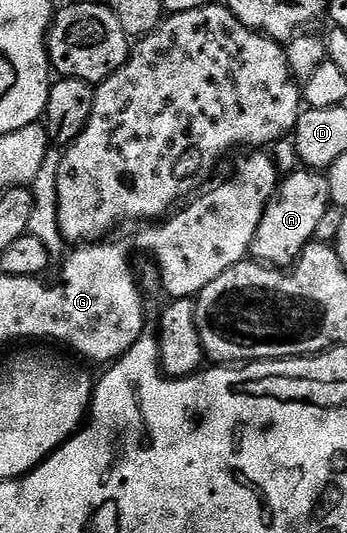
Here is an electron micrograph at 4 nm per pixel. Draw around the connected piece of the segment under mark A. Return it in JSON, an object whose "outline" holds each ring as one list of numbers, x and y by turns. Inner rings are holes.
{"outline":[[308,167,298,168,298,173,293,173,289,178,282,180,277,186,269,205,265,208,265,214,253,240,252,256,262,265,270,267,289,267,296,262,297,258,315,238,315,227,319,227,319,219,331,207,329,200,329,178,324,172,314,171]]}

